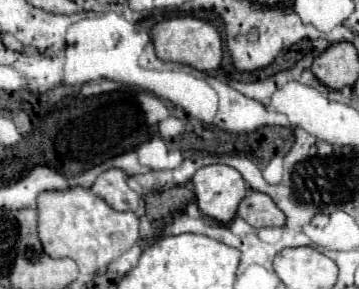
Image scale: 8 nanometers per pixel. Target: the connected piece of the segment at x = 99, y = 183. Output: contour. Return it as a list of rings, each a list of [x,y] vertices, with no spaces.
[[[109,169],[101,173],[95,179],[91,191],[109,203],[109,207],[115,211],[135,211],[141,201],[139,193],[127,185],[127,175],[121,169]]]

